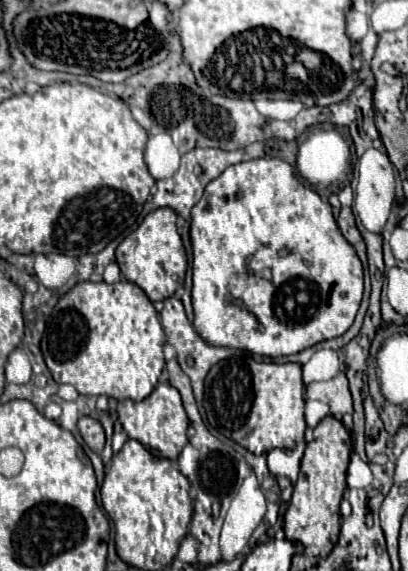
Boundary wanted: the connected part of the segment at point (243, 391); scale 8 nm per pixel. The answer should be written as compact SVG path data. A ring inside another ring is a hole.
M251 354L227 358L211 366L205 378L205 414L209 424L225 438L235 440L253 454L273 448L295 448L305 434L303 380L297 362L257 362Z

